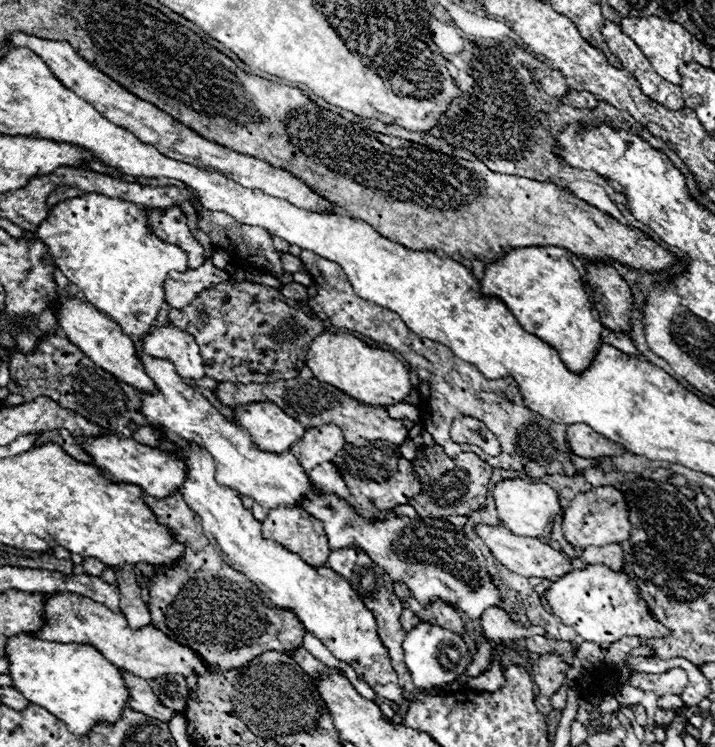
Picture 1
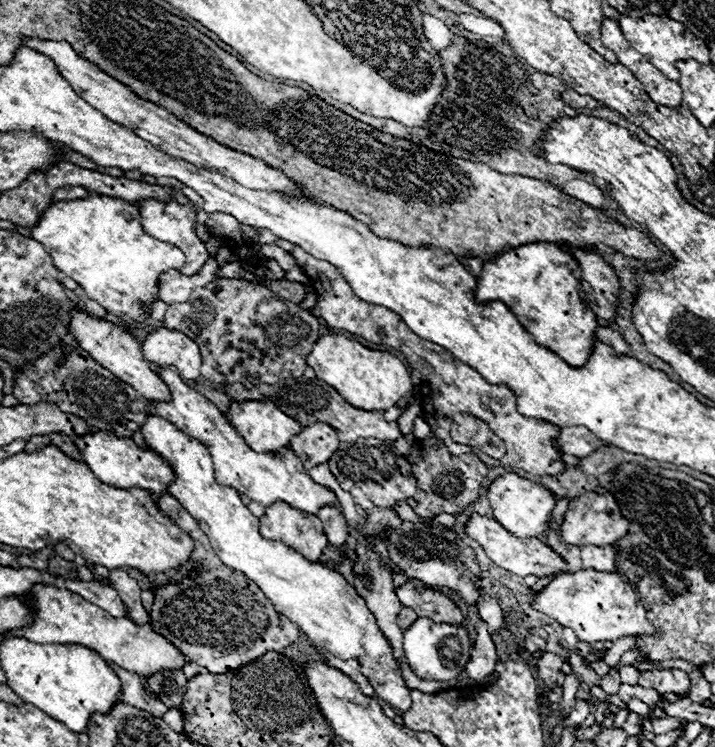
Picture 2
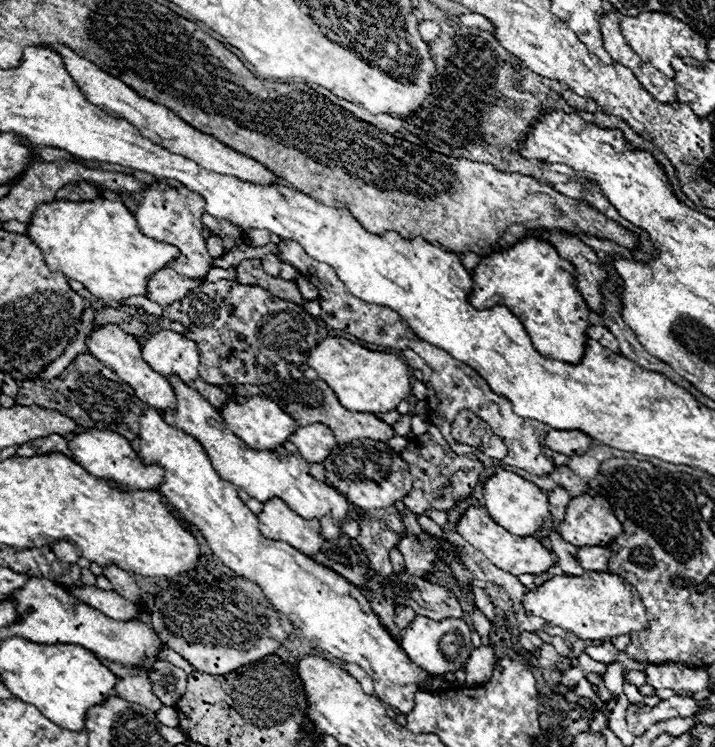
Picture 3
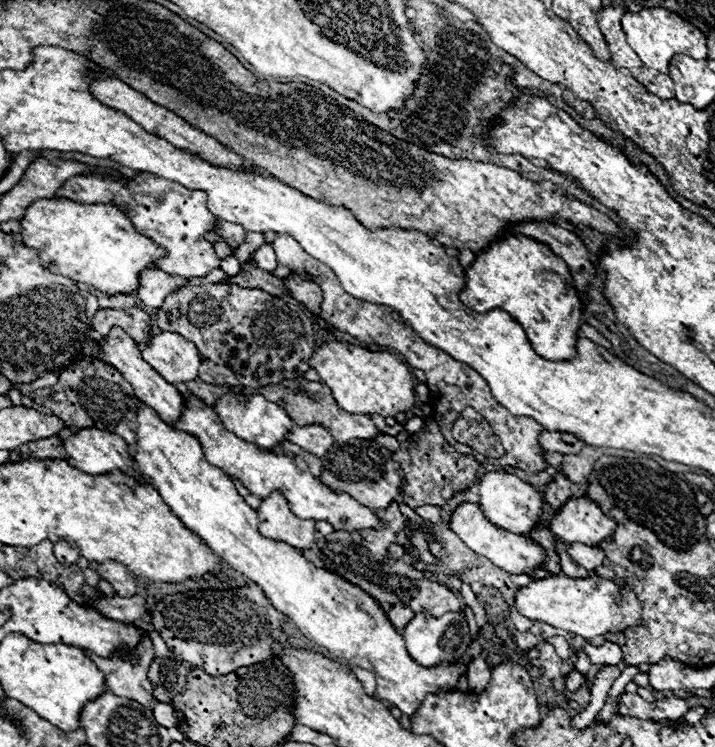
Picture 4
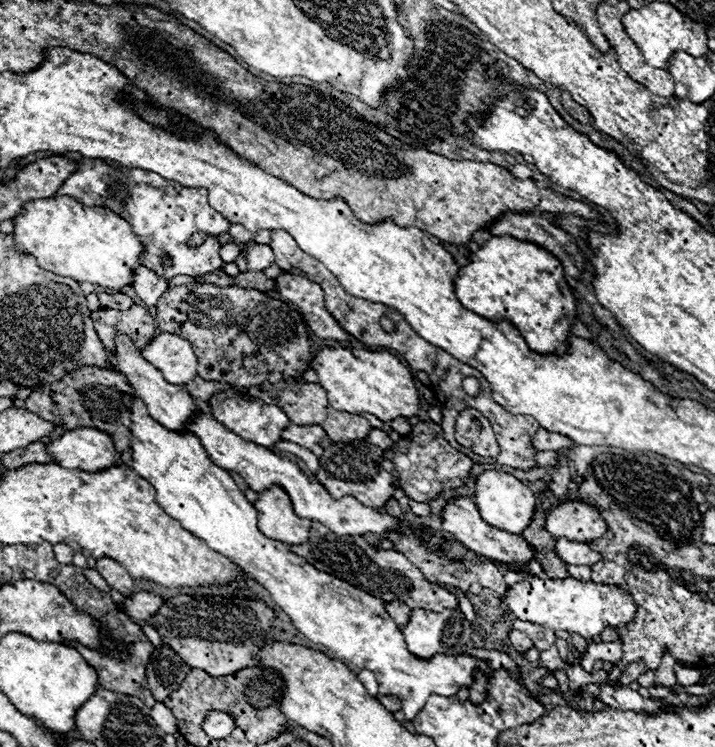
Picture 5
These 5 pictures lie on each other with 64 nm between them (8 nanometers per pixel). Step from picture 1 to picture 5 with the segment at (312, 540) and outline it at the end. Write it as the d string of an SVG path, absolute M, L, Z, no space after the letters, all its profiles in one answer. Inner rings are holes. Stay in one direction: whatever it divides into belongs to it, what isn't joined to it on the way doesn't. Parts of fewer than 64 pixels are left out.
M272 486L262 492L254 508L258 510L258 528L266 538L286 544L306 544L310 540L312 520L294 514L292 502L282 488Z

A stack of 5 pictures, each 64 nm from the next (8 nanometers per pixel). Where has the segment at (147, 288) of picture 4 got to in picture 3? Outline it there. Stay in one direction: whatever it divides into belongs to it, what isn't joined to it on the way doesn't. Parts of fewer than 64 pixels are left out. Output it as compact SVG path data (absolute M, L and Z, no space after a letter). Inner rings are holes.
M172 268L160 270L160 274L156 274L156 278L152 278L152 286L148 286L148 298L162 304L162 306L176 302L176 300L182 300L184 296L188 296L190 290L198 288L203 283L204 278L180 276Z

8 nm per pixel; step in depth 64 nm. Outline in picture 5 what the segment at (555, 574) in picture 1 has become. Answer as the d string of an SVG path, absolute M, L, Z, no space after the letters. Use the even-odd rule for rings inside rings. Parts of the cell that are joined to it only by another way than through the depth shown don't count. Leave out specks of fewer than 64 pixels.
M456 498L456 500L452 500L444 508L442 526L450 534L454 534L454 538L460 540L468 550L472 550L472 552L476 552L480 556L492 558L496 562L502 562L502 564L528 564L532 558L536 558L536 550L522 536L516 536L516 534L498 530L498 528L486 524L482 520L476 504L470 498Z

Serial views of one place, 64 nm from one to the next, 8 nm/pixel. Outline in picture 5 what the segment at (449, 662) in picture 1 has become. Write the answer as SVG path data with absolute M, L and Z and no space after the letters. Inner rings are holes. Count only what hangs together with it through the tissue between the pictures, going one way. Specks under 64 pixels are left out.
M460 608L442 610L440 614L430 614L428 610L414 610L410 622L402 628L402 634L404 634L410 654L414 654L416 658L422 658L422 660L430 660L436 654L446 654L446 656L464 654L472 628L470 628L470 622L466 620L466 616L460 612Z

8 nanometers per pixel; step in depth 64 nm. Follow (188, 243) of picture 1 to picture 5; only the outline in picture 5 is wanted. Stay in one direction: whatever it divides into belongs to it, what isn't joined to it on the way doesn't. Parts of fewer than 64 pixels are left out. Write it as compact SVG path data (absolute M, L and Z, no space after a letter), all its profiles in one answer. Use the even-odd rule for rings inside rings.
M80 160L80 168L64 180L58 190L58 196L70 196L84 206L106 206L120 214L134 230L136 236L142 238L146 246L146 254L142 256L142 266L158 272L160 276L174 278L174 276L204 276L212 270L222 268L220 260L220 244L214 240L216 234L228 232L228 220L222 214L216 214L208 206L208 192L206 188L189 188L180 186L180 206L172 200L174 192L168 194L160 188L150 188L148 184L136 184L126 172L108 166L100 160ZM194 232L208 234L206 242L200 246L188 246L188 240ZM162 256L168 256L172 266L162 266Z

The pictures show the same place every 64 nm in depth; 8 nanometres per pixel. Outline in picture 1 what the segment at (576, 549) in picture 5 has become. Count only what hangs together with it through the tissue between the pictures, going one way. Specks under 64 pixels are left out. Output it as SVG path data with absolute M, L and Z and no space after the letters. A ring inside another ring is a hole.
M608 544L604 548L586 548L582 552L582 562L586 564L606 564L612 570L622 570L624 568L624 552L620 548L620 544Z

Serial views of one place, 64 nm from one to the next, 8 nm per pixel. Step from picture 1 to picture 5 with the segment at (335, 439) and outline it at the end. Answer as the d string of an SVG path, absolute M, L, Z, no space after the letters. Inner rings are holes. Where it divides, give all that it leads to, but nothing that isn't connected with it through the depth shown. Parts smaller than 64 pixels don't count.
M292 424L292 426L288 426L288 430L284 430L282 440L300 444L300 446L312 450L316 456L322 456L324 448L328 448L332 444L328 434L318 425L298 426Z

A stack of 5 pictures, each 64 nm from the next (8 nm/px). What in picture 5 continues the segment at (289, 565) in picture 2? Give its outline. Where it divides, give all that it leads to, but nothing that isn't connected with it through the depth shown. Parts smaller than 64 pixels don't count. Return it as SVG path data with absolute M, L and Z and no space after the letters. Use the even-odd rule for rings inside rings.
M136 396L132 398L130 410L132 410L132 446L130 448L132 448L132 460L134 460L132 468L154 486L158 504L174 520L178 520L188 532L206 540L206 544L212 550L216 550L222 556L236 562L236 566L240 570L244 570L252 580L256 580L262 588L266 588L270 592L272 600L282 608L282 612L288 614L292 624L310 642L322 644L322 646L330 648L334 654L338 654L338 658L346 658L354 666L374 672L376 680L380 684L380 694L382 696L396 696L402 702L402 712L404 712L406 720L412 720L422 710L422 706L426 704L430 694L452 696L462 686L470 686L472 672L476 668L480 668L480 670L484 670L484 674L492 676L492 670L486 666L486 662L480 658L474 658L474 656L466 656L466 654L456 656L456 658L436 656L432 660L418 660L416 656L412 656L406 648L402 632L388 616L384 602L380 602L378 598L372 598L370 594L364 594L364 590L354 588L340 578L332 578L332 574L324 574L324 572L316 570L304 558L290 552L288 544L278 542L278 540L270 540L258 530L256 508L244 498L244 494L238 490L232 476L224 468L218 468L216 464L210 462L208 454L204 452L200 440L194 434L186 434L186 432L178 434L178 432L164 428L160 422L156 422L148 414L146 404Z

